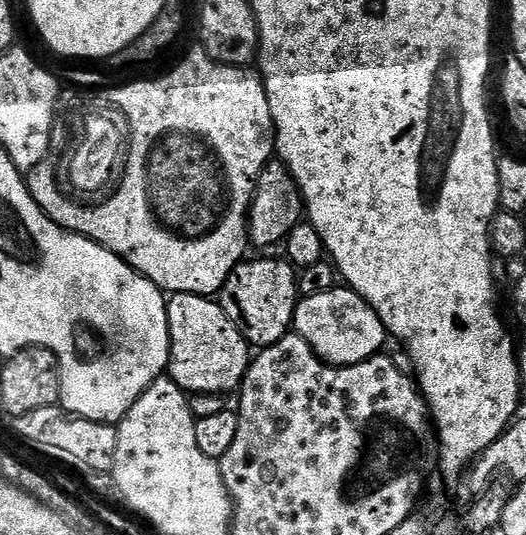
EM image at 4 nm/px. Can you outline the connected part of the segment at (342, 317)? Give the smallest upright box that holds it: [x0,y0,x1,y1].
[293,287,389,365]

